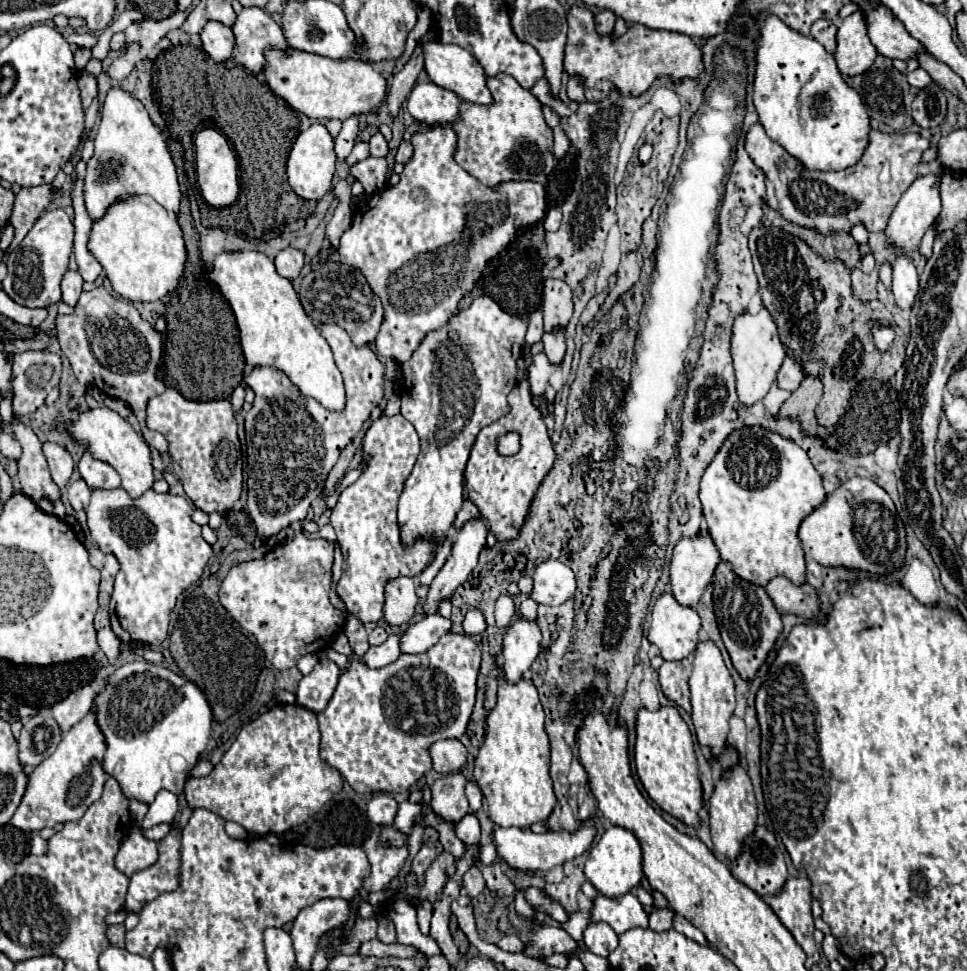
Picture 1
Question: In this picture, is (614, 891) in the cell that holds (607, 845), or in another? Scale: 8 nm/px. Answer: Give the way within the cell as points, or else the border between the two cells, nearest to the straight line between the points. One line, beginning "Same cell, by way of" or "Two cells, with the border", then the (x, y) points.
Same cell, by way of (612, 887)

